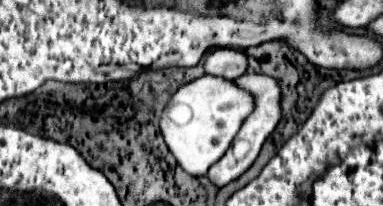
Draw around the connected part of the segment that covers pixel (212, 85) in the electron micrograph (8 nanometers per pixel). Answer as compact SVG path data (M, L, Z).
M204 75L182 85L166 105L160 129L168 149L174 153L180 167L194 175L202 177L230 147L244 119L254 111L254 97L248 89L240 89L236 81L228 81L224 77Z

